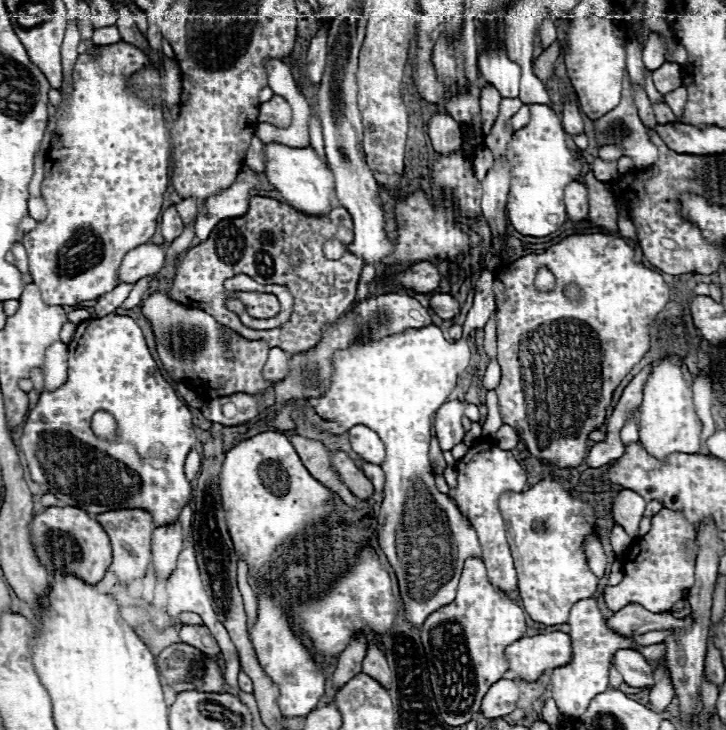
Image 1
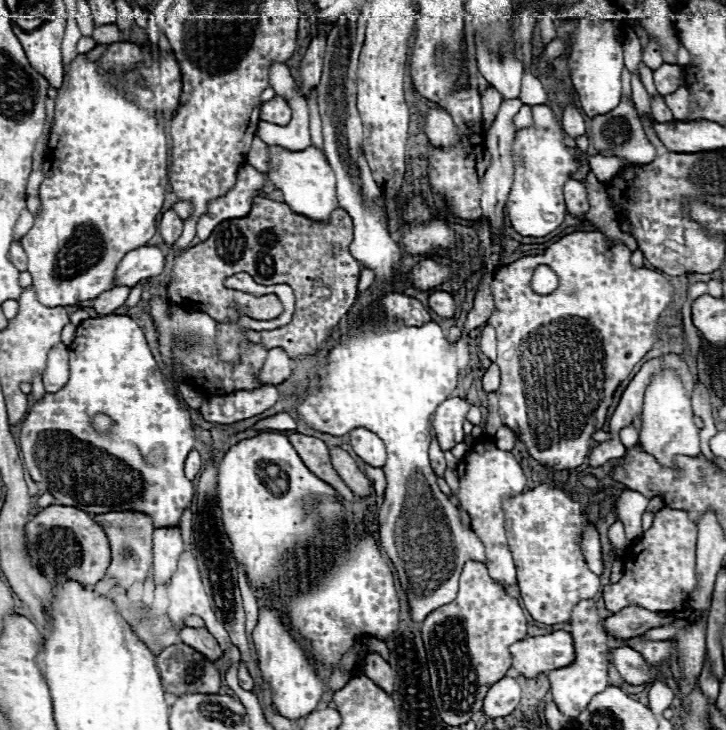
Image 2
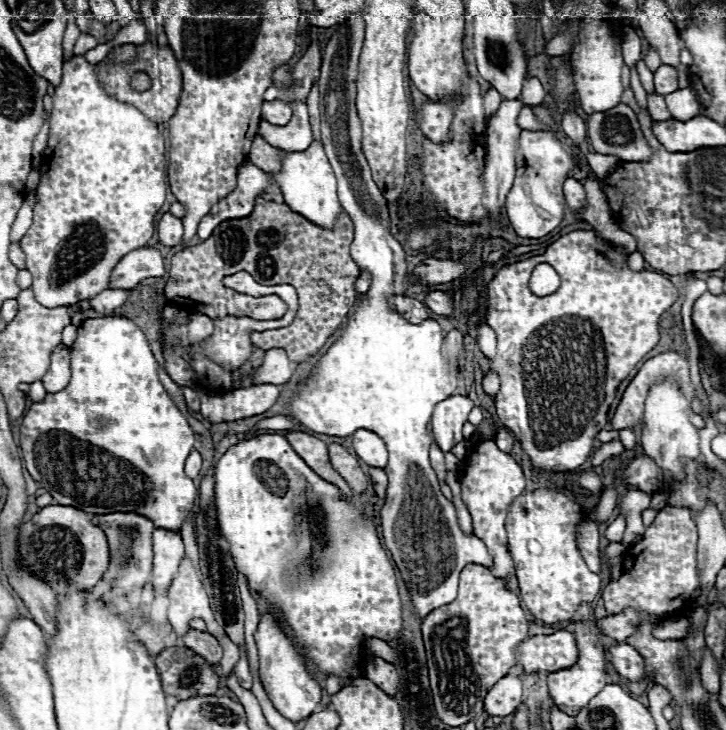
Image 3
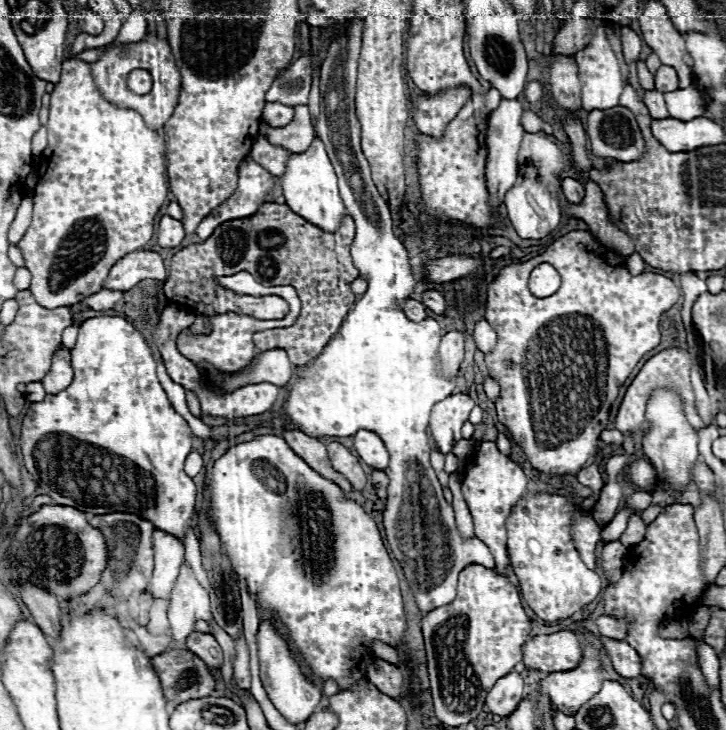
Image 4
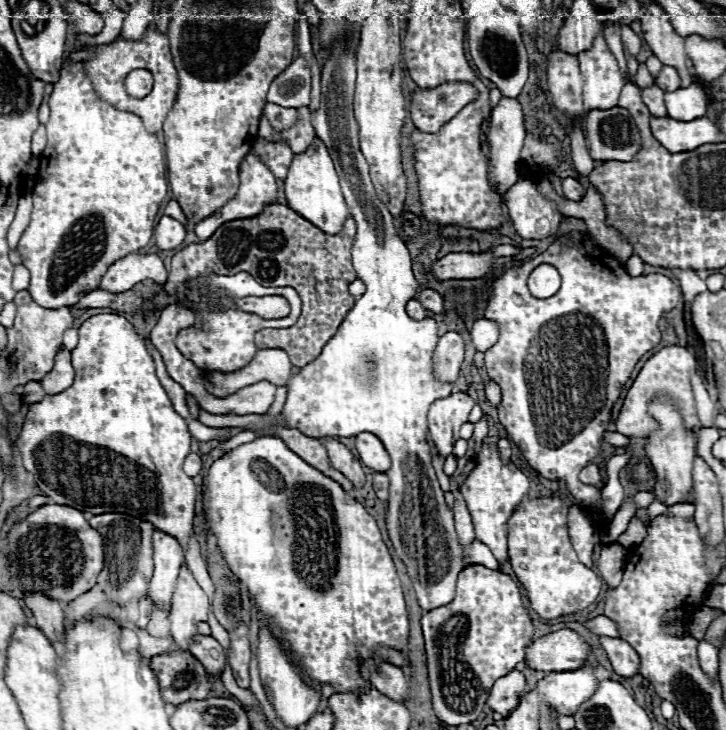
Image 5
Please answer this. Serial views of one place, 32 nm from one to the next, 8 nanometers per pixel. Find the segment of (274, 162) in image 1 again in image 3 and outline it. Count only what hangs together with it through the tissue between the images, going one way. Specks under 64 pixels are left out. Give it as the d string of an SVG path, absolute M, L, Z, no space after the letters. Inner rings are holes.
M312 142L312 146L304 152L288 152L282 162L282 172L272 174L272 178L282 188L284 200L294 212L322 228L334 228L336 216L344 212L344 208L338 200L336 176L328 164L322 142Z

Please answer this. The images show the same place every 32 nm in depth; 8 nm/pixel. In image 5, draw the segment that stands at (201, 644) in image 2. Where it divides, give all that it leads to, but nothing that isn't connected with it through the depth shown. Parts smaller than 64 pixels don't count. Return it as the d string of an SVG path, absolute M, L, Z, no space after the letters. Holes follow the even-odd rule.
M196 634L190 642L190 652L196 656L196 660L200 660L200 664L204 664L208 676L220 676L226 666L224 648L212 636Z

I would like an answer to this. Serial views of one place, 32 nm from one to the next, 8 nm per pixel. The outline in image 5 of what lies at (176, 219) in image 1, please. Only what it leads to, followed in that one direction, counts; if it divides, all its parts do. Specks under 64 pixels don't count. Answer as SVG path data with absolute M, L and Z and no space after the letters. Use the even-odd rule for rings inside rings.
M162 216L160 222L156 224L154 238L156 238L156 246L160 250L176 250L182 246L182 242L186 238L186 228L180 222L176 222L174 218Z

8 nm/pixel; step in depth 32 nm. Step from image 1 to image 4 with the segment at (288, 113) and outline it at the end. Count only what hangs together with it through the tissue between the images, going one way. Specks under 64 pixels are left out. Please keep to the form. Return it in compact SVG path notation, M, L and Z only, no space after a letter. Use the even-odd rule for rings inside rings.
M266 102L262 118L272 126L272 128L284 128L294 120L294 108L278 104L278 102Z

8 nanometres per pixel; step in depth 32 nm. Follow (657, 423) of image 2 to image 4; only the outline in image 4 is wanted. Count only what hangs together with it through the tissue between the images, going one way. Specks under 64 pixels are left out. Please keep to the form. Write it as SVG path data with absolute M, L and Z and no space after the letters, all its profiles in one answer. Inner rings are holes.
M656 390L652 394L646 406L646 416L652 422L652 428L644 434L644 454L650 458L658 472L658 484L652 492L652 502L660 506L670 506L690 484L690 470L698 458L698 434L686 422L682 400L670 390Z

